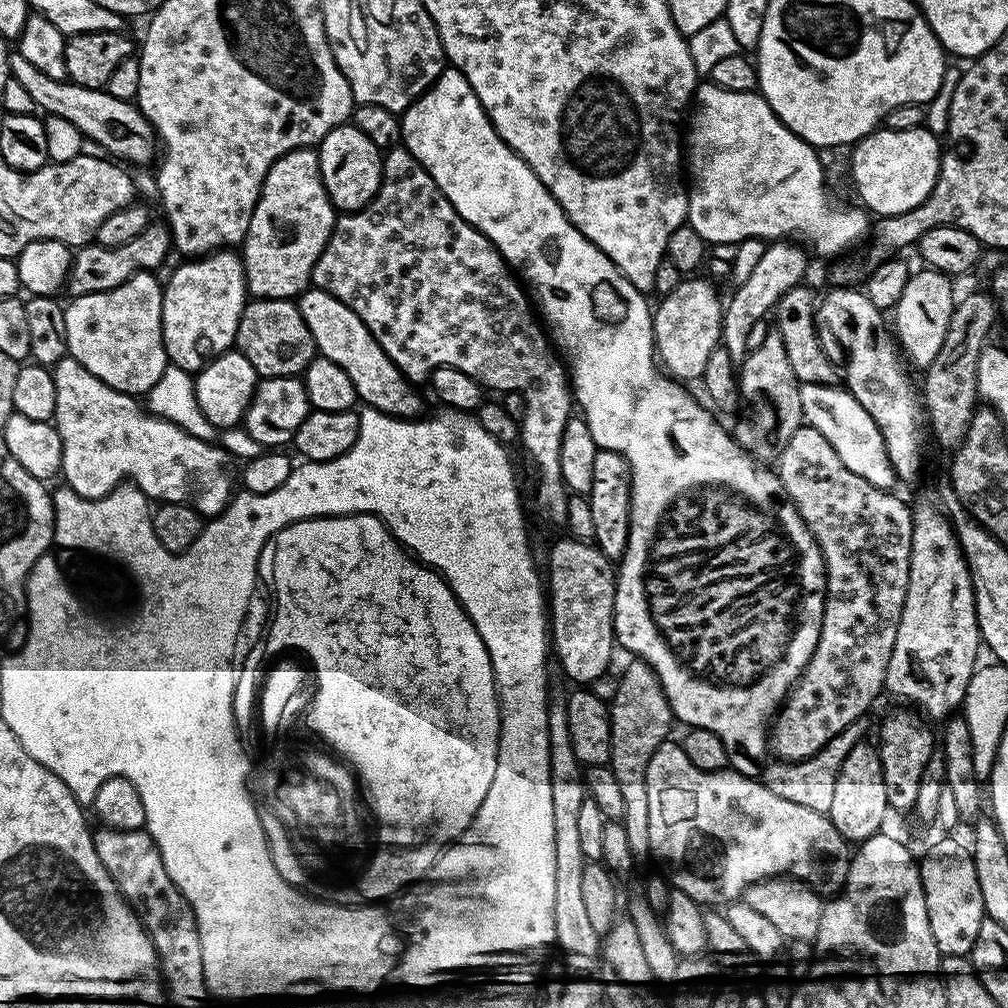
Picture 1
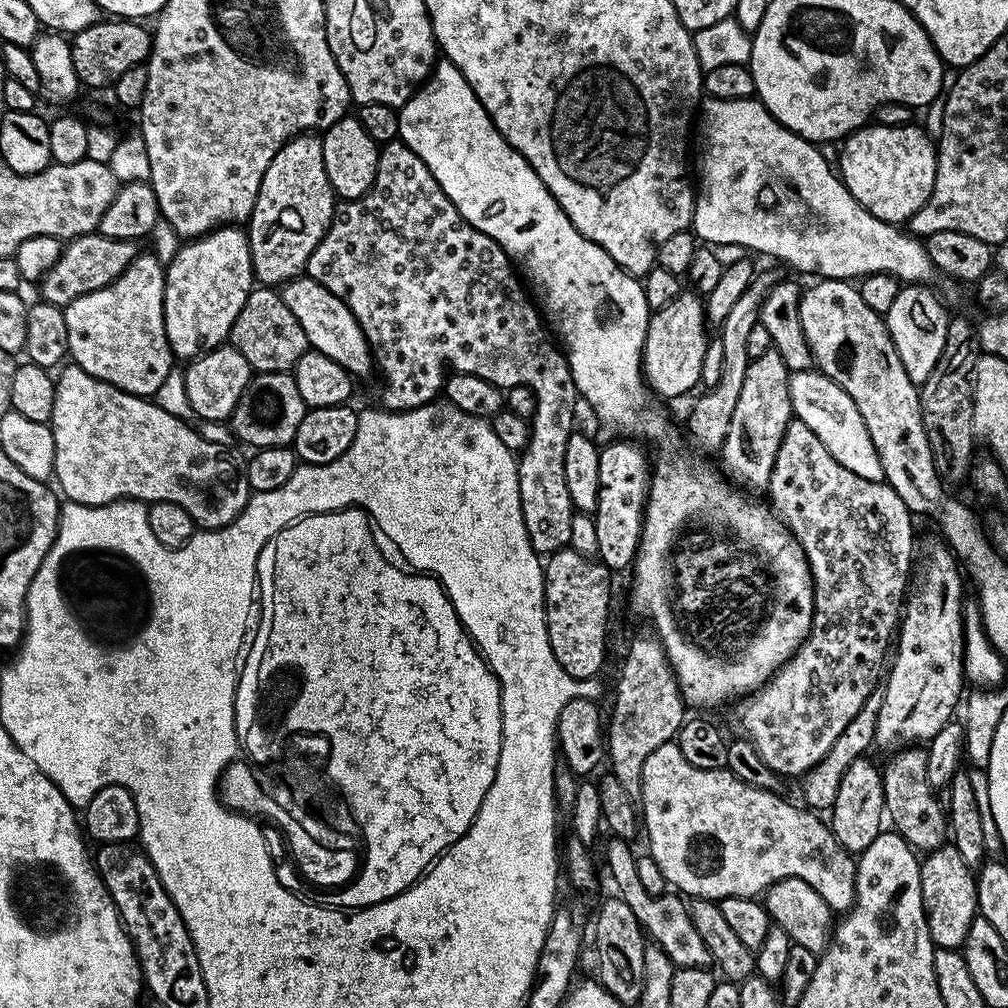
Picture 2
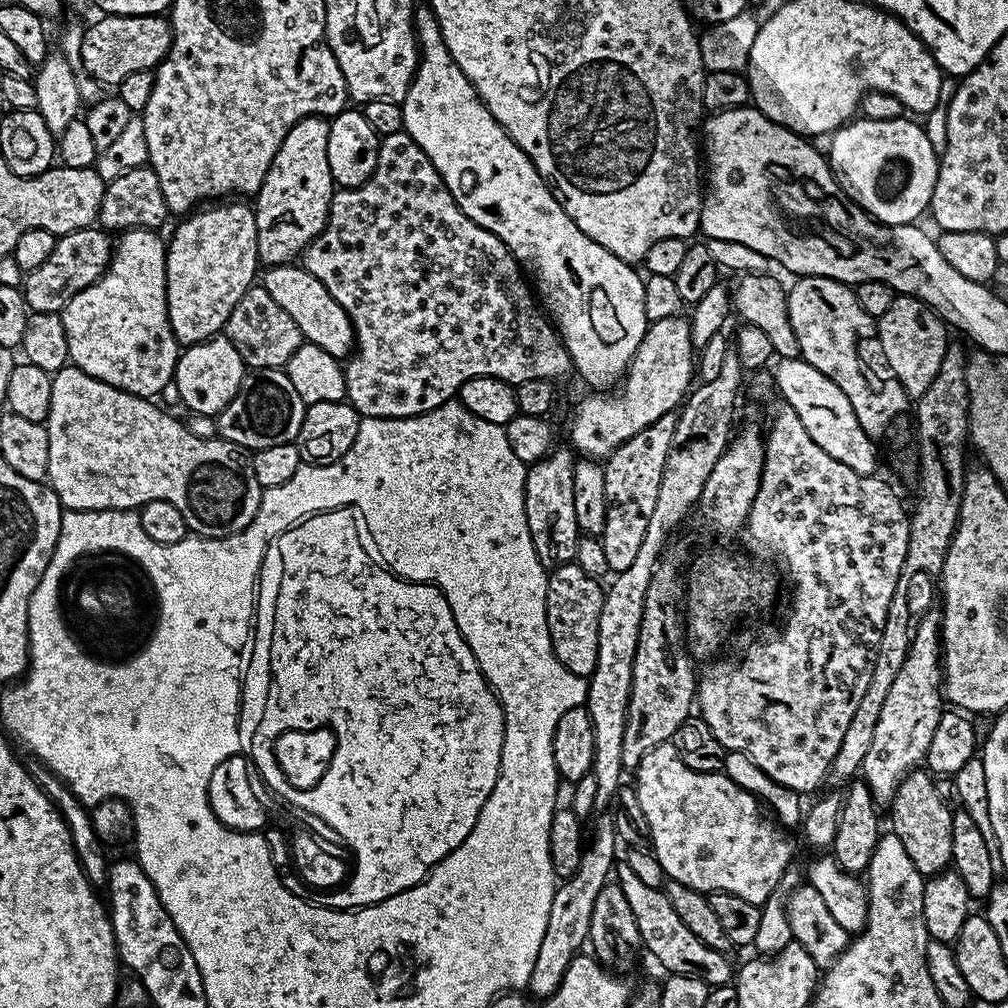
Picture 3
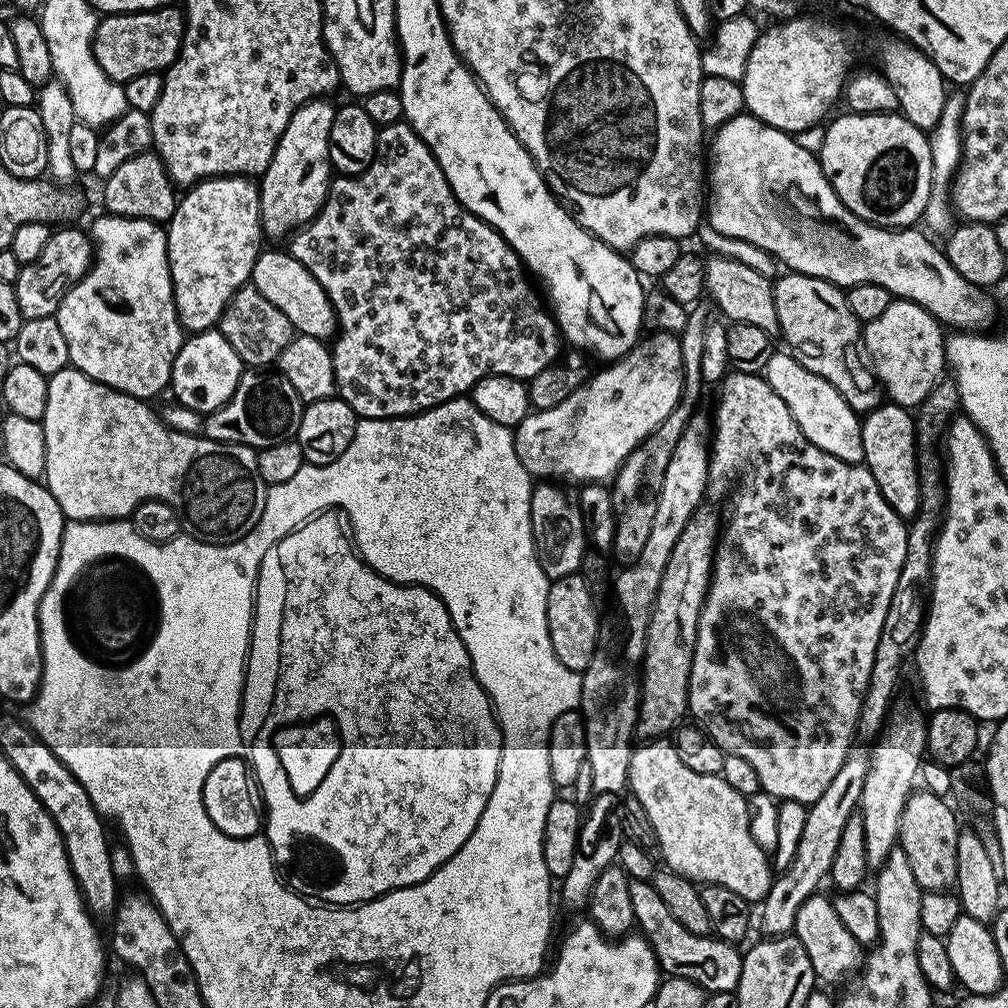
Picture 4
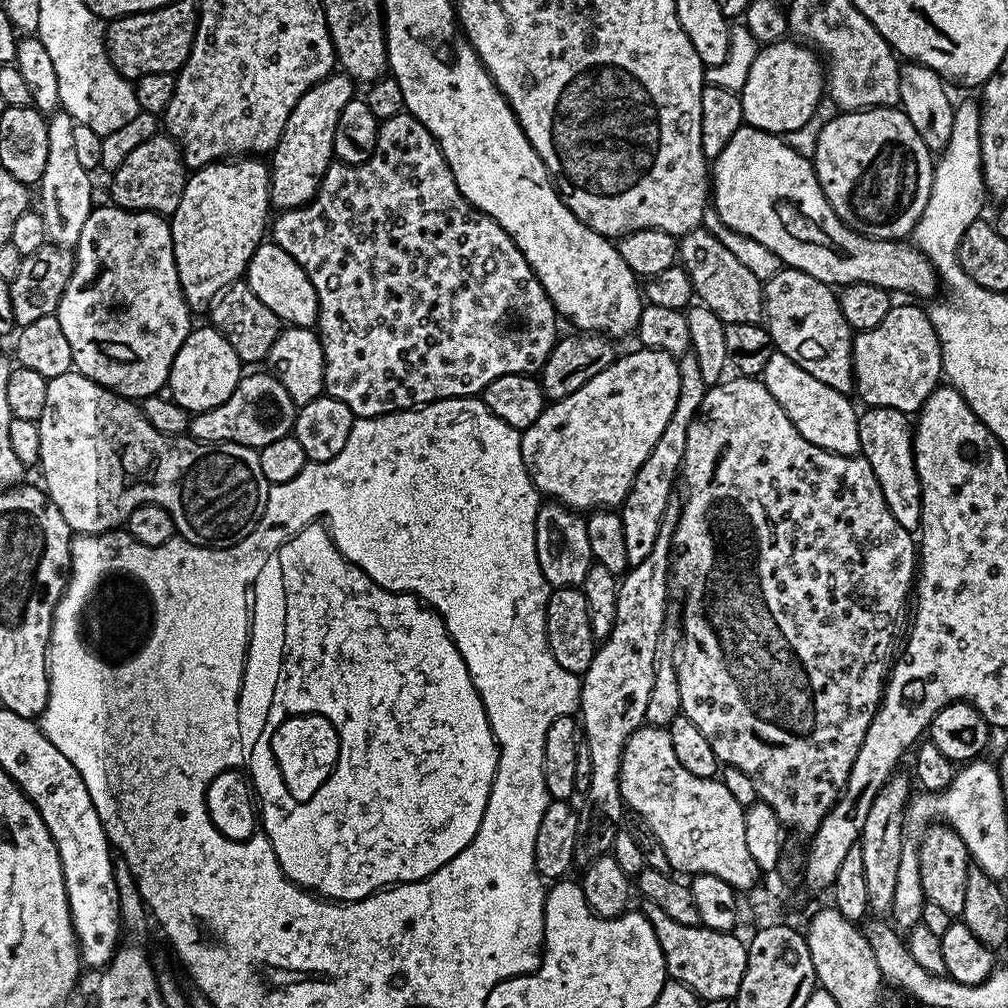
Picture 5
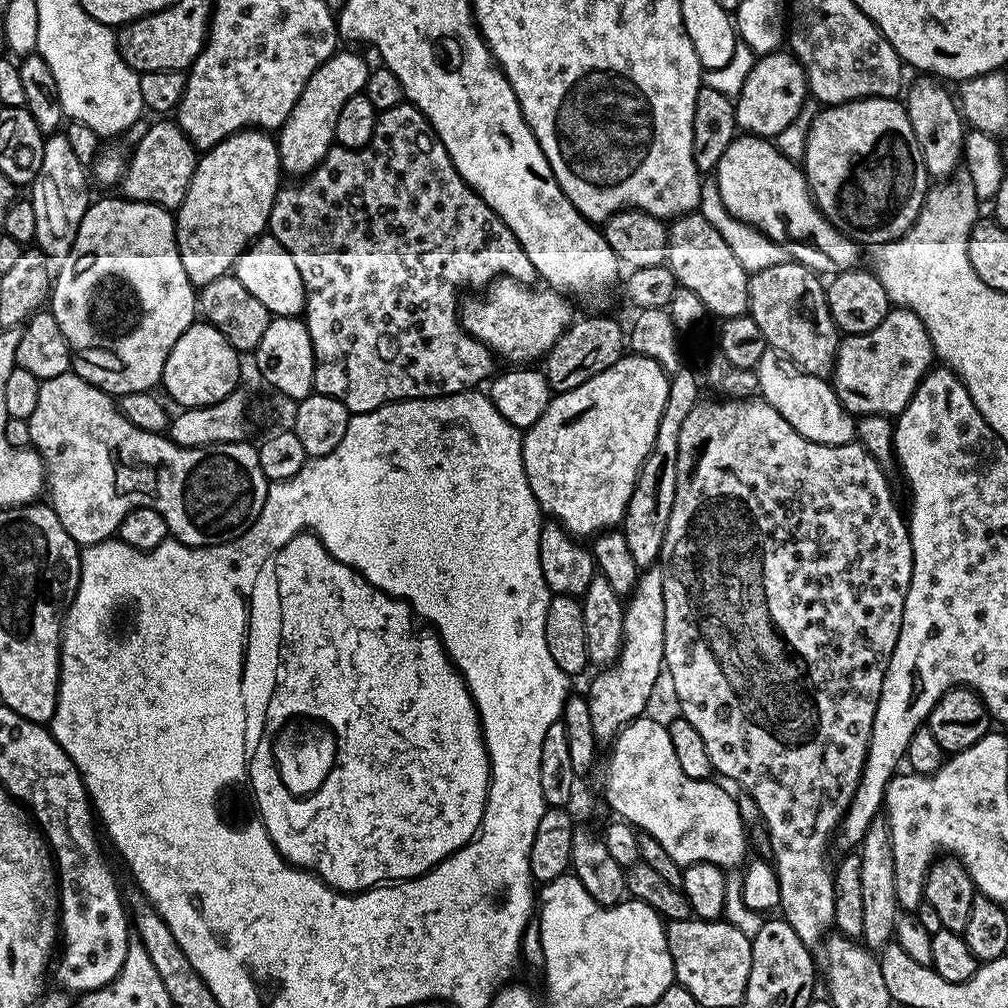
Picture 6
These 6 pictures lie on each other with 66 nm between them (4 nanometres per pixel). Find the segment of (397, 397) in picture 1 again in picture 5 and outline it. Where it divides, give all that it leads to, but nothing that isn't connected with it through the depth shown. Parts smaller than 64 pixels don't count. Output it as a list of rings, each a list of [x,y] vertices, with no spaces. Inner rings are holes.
[[[261,242],[254,250],[248,263],[246,282],[250,290],[254,290],[254,294],[258,294],[258,298],[262,298],[262,302],[266,302],[266,306],[270,306],[270,310],[274,310],[276,317],[285,325],[293,328],[312,328],[319,321],[320,303],[306,270],[302,270],[302,266],[298,266],[298,262],[294,262],[294,258],[290,258],[290,254],[286,254],[286,250],[282,250],[275,242]]]

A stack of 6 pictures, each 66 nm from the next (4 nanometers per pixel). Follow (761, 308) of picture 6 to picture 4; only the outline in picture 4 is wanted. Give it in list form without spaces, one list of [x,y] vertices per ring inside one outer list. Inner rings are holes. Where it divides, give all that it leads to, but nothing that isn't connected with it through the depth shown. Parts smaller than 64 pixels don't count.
[[[788,270],[783,274],[774,284],[774,304],[778,310],[779,335],[788,343],[787,351],[806,370],[818,374],[818,378],[826,378],[857,414],[879,407],[882,388],[875,372],[862,359],[862,322],[850,310],[845,289],[801,272]]]

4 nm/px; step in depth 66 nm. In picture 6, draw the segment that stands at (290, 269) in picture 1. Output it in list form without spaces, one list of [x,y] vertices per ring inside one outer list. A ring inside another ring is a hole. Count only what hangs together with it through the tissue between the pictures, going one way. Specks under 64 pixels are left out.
[[[337,50],[330,59],[322,62],[322,66],[318,66],[318,70],[314,70],[314,74],[310,74],[310,82],[306,82],[298,102],[294,102],[294,110],[290,110],[286,122],[278,130],[280,167],[287,175],[289,172],[296,176],[292,178],[307,177],[324,161],[334,146],[334,126],[338,126],[338,113],[346,102],[350,102],[350,98],[363,93],[369,71],[370,64],[358,53]]]

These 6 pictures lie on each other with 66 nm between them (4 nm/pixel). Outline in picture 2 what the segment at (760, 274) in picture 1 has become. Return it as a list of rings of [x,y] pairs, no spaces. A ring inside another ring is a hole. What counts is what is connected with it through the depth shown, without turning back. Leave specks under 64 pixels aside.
[[[764,272],[755,277],[752,285],[738,298],[738,303],[726,314],[726,322],[719,325],[718,338],[722,342],[722,370],[718,382],[713,388],[707,389],[696,400],[696,405],[692,408],[692,413],[688,416],[688,436],[692,439],[692,444],[696,448],[701,448],[704,452],[715,453],[724,447],[724,439],[730,430],[730,418],[734,415],[734,406],[738,406],[738,393],[742,391],[742,382],[746,378],[746,366],[748,365],[748,351],[746,342],[750,338],[750,330],[758,322],[760,314],[760,304],[769,288],[774,283],[774,276]]]

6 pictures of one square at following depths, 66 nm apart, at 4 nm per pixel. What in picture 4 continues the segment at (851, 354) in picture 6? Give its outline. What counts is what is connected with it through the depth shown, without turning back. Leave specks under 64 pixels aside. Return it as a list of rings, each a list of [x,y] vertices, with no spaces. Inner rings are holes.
[[[892,299],[890,306],[886,306],[886,311],[879,318],[867,321],[863,325],[862,348],[887,399],[891,403],[900,404],[901,407],[909,410],[919,409],[920,403],[930,395],[946,372],[945,329],[940,321],[933,318],[926,309],[909,300]]]

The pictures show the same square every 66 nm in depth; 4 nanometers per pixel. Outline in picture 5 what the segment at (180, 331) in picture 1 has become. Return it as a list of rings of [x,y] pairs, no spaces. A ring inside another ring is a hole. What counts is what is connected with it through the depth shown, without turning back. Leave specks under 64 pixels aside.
[[[252,154],[239,158],[218,160],[197,168],[191,173],[182,190],[182,202],[170,217],[172,225],[172,245],[174,246],[174,266],[178,270],[178,282],[186,298],[189,309],[207,309],[212,299],[228,284],[241,279],[247,273],[248,263],[254,250],[265,239],[270,224],[270,168],[263,159]]]

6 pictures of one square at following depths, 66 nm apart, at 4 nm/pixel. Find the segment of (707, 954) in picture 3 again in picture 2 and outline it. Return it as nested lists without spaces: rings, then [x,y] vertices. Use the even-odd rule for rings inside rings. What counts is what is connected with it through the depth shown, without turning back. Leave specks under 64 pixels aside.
[[[609,839],[608,849],[604,852],[604,860],[608,863],[608,872],[612,875],[612,884],[615,895],[622,898],[622,902],[626,902],[626,906],[630,906],[630,910],[634,910],[634,914],[638,918],[640,927],[662,950],[666,950],[666,954],[670,958],[670,962],[676,968],[708,968],[712,964],[712,955],[710,950],[706,950],[706,945],[702,943],[702,938],[698,934],[698,930],[694,930],[694,922],[690,922],[688,917],[688,906],[683,899],[668,900],[669,898],[653,898],[647,896],[645,892],[640,891],[640,883],[638,882],[638,866],[636,865],[637,853],[632,852],[633,845],[626,840]]]

